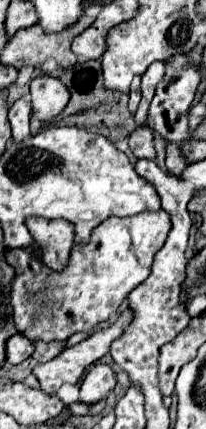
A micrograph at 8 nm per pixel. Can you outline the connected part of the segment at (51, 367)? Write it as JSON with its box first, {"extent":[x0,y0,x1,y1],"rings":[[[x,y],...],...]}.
{"extent":[33,309,133,395],"rings":[[[125,309],[125,311],[121,311],[121,315],[117,317],[117,321],[115,321],[109,329],[101,329],[101,331],[93,333],[89,339],[85,339],[85,341],[81,341],[81,343],[77,343],[77,345],[73,345],[73,347],[67,347],[67,349],[61,351],[55,359],[51,359],[51,361],[47,361],[47,363],[41,363],[41,365],[35,365],[35,367],[33,367],[33,375],[37,377],[37,381],[39,381],[39,385],[41,385],[41,391],[45,391],[47,395],[53,395],[53,393],[57,393],[57,389],[59,389],[61,385],[65,385],[65,383],[77,383],[77,381],[81,379],[83,371],[85,371],[89,365],[93,365],[93,363],[99,361],[105,353],[109,353],[111,341],[115,341],[115,339],[123,333],[123,329],[129,325],[131,317],[133,317],[133,315]]]}

